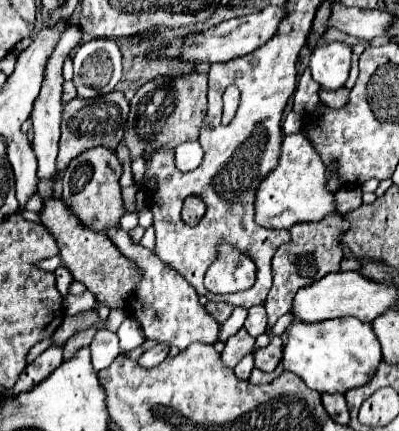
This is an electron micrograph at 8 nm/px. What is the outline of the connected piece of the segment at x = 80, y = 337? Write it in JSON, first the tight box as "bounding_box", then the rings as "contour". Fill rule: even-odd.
{"bounding_box":[64,327,96,361],"contour":[[[96,327],[92,329],[84,329],[84,331],[78,331],[74,333],[66,343],[64,343],[64,361],[68,361],[80,347],[88,347],[96,335]]]}

